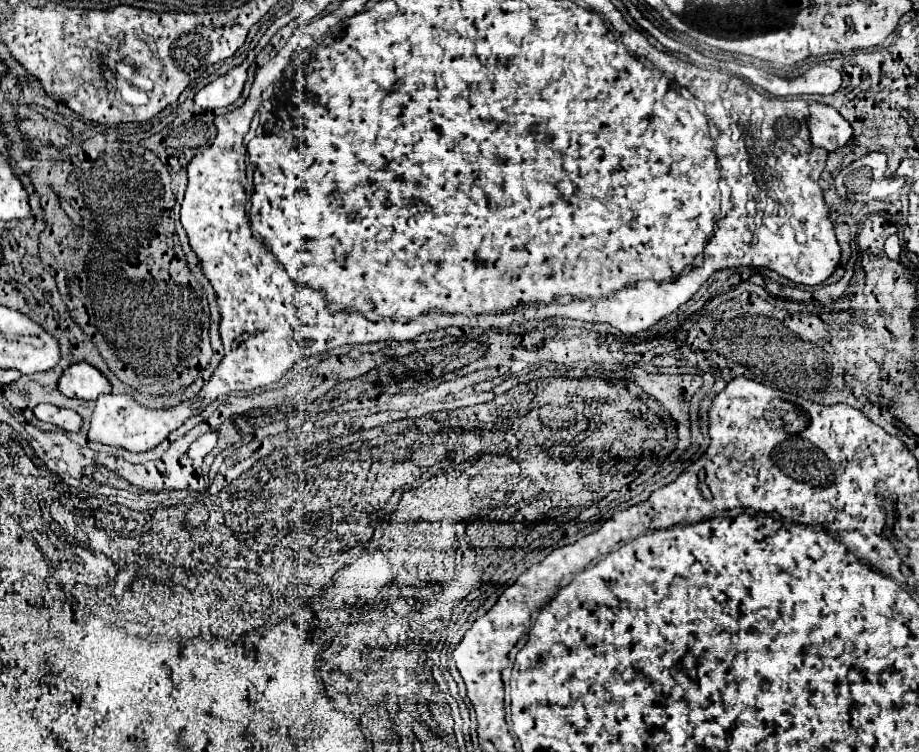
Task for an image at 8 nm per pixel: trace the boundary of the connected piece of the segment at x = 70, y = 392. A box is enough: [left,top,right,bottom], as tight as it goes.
[59,363,111,401]

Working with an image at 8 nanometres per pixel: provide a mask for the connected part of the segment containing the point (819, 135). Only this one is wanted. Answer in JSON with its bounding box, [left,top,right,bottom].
[807,103,853,151]

